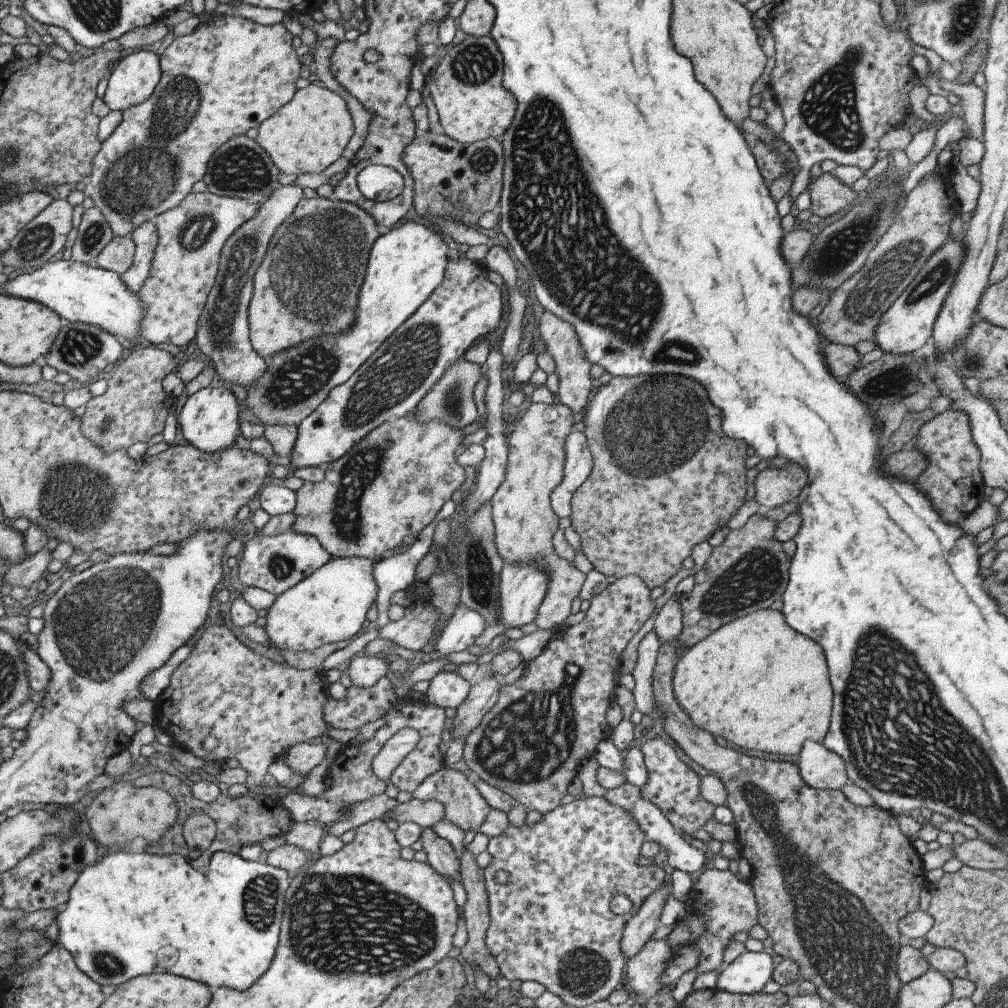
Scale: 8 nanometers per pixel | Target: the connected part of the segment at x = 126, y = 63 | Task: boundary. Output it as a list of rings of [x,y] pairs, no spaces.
[[[144,50],[126,53],[110,76],[104,104],[120,113],[142,104],[155,93],[160,77],[160,56],[156,53]]]

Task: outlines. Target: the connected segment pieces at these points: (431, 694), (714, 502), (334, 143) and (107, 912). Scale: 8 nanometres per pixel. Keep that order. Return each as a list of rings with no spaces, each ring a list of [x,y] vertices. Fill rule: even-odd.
[[[440,671],[430,682],[425,694],[426,702],[434,706],[453,708],[461,705],[471,691],[472,681],[467,681],[456,671]]]
[[[652,374],[652,376],[613,377],[599,388],[590,404],[584,408],[586,414],[584,414],[585,432],[583,433],[586,435],[593,456],[593,469],[571,500],[571,526],[578,532],[581,550],[592,563],[595,571],[601,572],[605,577],[614,576],[618,579],[630,575],[639,576],[649,590],[656,586],[664,586],[679,569],[683,568],[682,562],[691,555],[692,548],[696,544],[704,540],[708,541],[714,532],[728,526],[732,517],[739,516],[739,511],[746,505],[744,498],[748,488],[746,484],[748,446],[724,436],[724,432],[720,430],[720,424],[722,424],[720,412],[718,416],[710,414],[710,422],[708,422],[708,406],[710,402],[708,402],[706,390],[698,382],[684,376],[674,376],[674,374],[664,374],[664,376]]]
[[[310,84],[298,89],[290,102],[258,127],[255,141],[268,153],[281,173],[299,177],[324,172],[342,157],[353,134],[352,116],[344,98],[327,87]]]
[[[128,850],[102,852],[100,858],[92,866],[86,867],[74,886],[70,889],[68,902],[60,908],[57,922],[59,934],[56,946],[68,950],[74,957],[76,966],[87,974],[94,982],[100,986],[114,984],[121,985],[130,979],[146,974],[176,974],[184,976],[196,982],[202,982],[210,988],[226,986],[238,992],[248,990],[264,972],[270,968],[272,958],[278,948],[278,934],[280,934],[280,920],[283,918],[285,906],[285,894],[288,890],[292,874],[287,870],[270,866],[267,862],[260,860],[246,861],[237,854],[230,854],[225,851],[219,851],[212,855],[209,866],[204,870],[194,869],[188,859],[180,855],[156,855],[152,852],[130,853]]]

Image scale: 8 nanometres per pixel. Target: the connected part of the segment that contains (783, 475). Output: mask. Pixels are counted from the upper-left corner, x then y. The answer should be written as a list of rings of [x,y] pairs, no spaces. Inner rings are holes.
[[[794,464],[786,468],[768,468],[755,479],[755,499],[763,510],[776,508],[794,500],[806,486],[806,472]]]

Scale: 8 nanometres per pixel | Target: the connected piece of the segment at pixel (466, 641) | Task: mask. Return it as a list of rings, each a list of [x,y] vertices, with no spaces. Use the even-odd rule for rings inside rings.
[[[466,606],[458,607],[448,618],[446,627],[441,630],[440,637],[435,642],[436,651],[441,655],[462,652],[474,644],[484,628],[485,620],[479,612]]]

